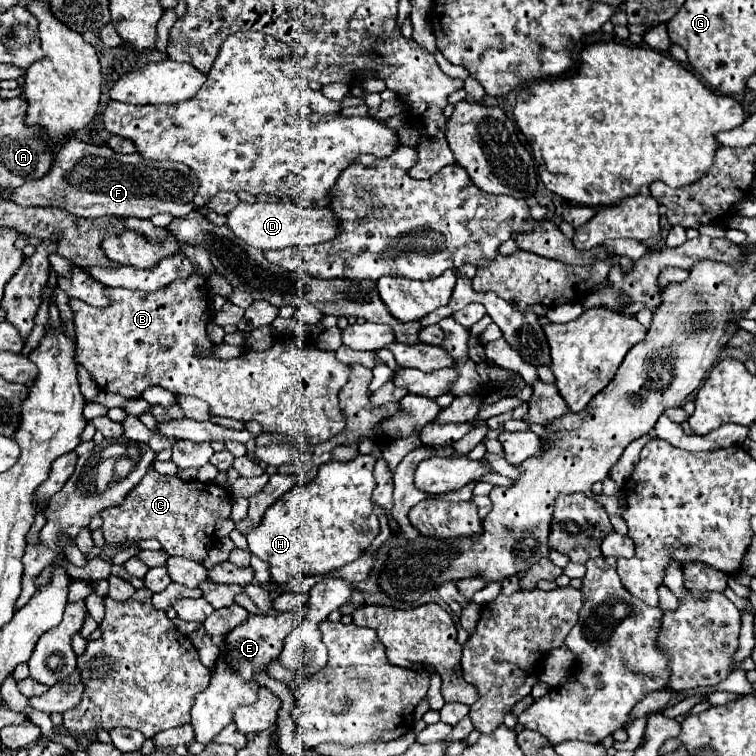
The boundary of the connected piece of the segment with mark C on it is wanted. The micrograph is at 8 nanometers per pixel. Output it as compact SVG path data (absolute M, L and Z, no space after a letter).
M151 468L139 482L137 490L133 490L133 494L129 494L121 506L105 510L101 518L105 542L111 546L133 542L133 548L139 552L137 542L155 538L169 556L183 556L203 564L209 550L217 544L217 520L231 518L231 494L215 482L185 482L179 476L165 476Z

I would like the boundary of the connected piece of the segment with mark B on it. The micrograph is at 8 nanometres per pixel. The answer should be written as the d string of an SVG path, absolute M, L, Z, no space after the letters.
M191 274L189 278L171 282L169 286L155 292L111 286L105 286L103 292L111 300L111 304L105 308L93 308L77 298L69 298L77 338L77 362L91 374L101 390L115 392L125 398L141 398L145 388L161 386L173 394L197 396L205 400L211 406L211 414L215 416L227 416L241 422L257 420L263 424L265 432L281 432L289 436L287 444L256 448L255 456L271 466L281 466L295 460L299 456L297 444L325 442L345 428L337 394L347 384L353 368L339 362L335 352L317 350L313 346L297 346L297 338L283 336L263 352L245 350L241 356L229 360L211 356L213 344L205 332L209 322L209 288L201 274Z

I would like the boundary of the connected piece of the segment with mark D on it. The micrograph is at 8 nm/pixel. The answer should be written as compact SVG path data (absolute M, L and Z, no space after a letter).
M239 202L231 212L225 214L227 226L233 230L237 238L241 238L247 246L259 250L281 250L289 246L313 246L321 242L329 242L329 238L337 232L337 220L327 208L301 208L293 202Z

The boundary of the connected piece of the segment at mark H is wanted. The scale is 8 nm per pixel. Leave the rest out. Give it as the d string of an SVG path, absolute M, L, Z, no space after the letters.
M359 454L349 462L327 462L319 466L319 472L311 484L299 484L287 494L283 494L273 506L267 508L257 528L247 534L249 550L259 556L271 568L271 580L275 584L285 584L297 574L303 576L325 576L331 570L337 570L353 560L357 560L377 538L379 520L371 510L371 494L377 486L375 476L375 458Z

